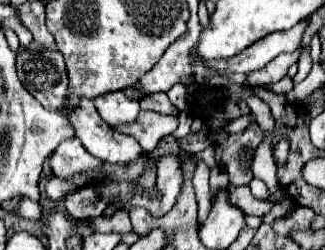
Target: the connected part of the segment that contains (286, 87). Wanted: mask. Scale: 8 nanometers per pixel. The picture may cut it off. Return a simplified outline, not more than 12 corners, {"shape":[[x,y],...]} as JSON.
{"shape":[[291,77],[267,85],[269,91],[287,95],[293,87]]}

